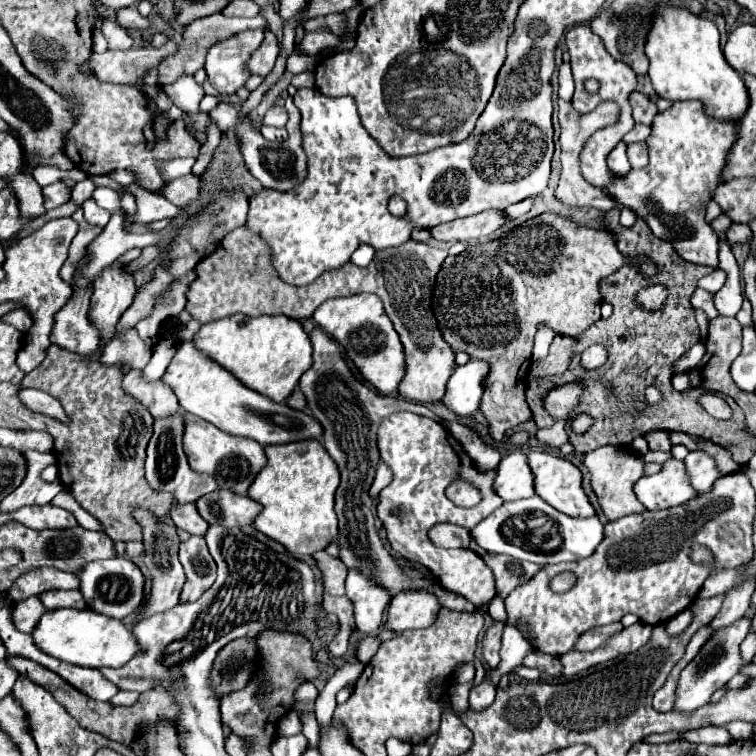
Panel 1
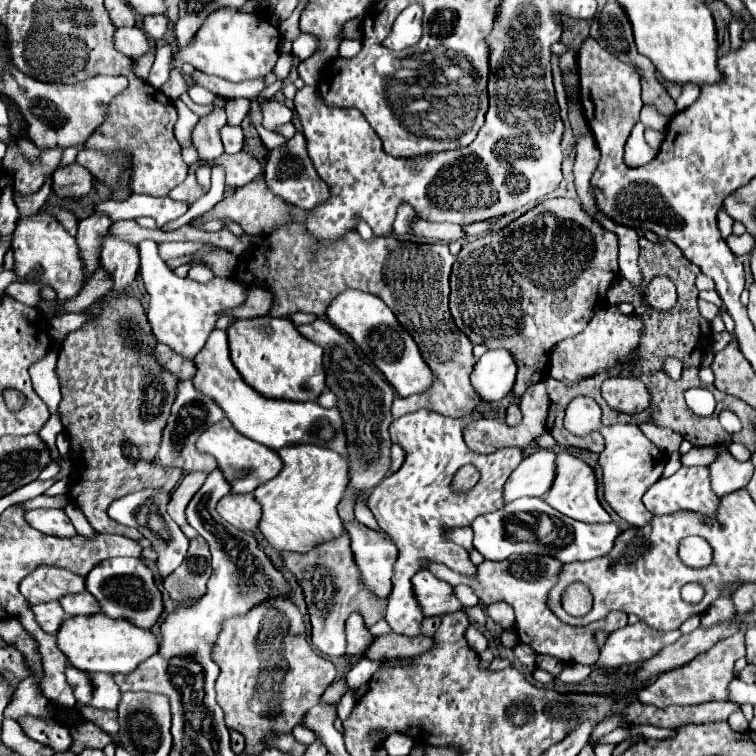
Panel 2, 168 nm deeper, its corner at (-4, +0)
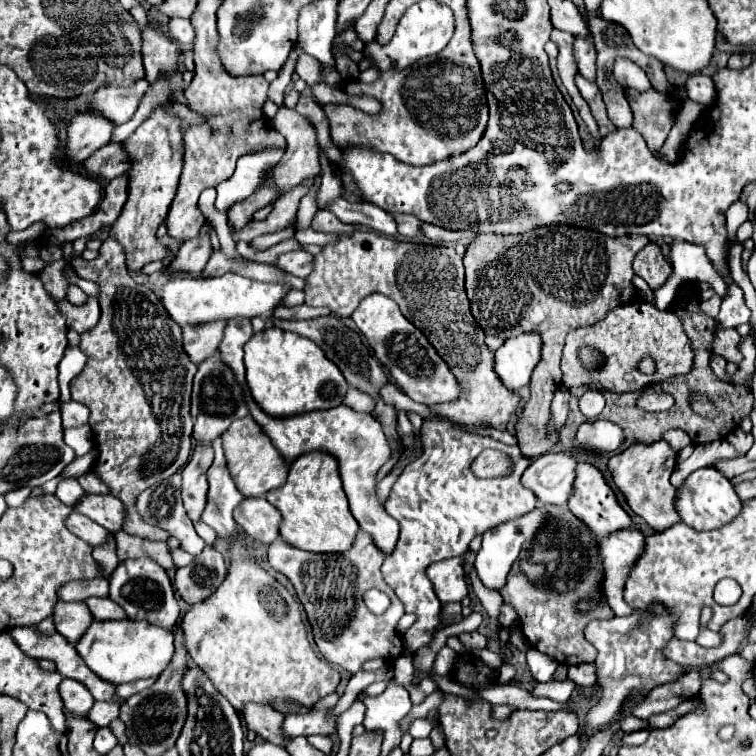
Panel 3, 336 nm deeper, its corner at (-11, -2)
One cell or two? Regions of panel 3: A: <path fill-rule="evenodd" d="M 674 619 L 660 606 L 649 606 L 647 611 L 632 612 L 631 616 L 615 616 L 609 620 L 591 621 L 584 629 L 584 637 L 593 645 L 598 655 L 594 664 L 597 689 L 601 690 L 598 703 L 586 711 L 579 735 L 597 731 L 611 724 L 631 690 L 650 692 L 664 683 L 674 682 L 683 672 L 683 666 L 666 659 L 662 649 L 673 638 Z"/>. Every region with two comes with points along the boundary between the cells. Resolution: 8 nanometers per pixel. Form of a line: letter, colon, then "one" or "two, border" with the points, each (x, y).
A: one

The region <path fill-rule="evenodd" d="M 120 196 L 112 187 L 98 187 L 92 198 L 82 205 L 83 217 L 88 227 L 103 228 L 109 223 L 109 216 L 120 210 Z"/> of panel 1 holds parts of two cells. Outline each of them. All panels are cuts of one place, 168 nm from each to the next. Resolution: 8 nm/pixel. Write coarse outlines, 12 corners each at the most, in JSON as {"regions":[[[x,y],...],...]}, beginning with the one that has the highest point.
{"regions":[[[98,187],[92,198],[109,214],[120,210],[120,196],[112,187]],[[93,198],[82,205],[88,227],[103,228],[109,223],[109,211]]]}

